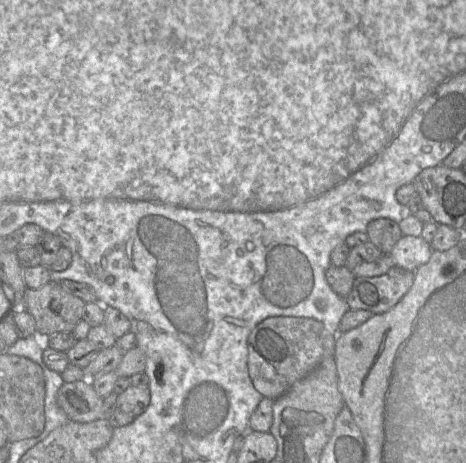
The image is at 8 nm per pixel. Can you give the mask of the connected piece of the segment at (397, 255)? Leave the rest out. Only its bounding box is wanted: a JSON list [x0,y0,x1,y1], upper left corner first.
[389,235,433,271]

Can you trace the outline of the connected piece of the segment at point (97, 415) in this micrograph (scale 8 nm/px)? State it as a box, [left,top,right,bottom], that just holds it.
[57,378,104,422]

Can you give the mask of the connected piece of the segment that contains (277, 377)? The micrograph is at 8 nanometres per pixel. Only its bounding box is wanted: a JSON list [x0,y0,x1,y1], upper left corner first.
[247,316,336,400]

